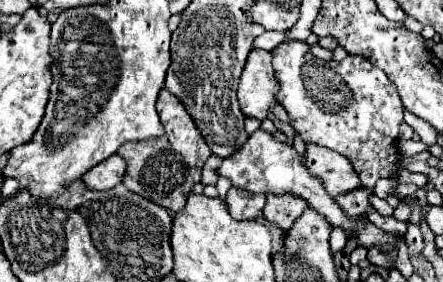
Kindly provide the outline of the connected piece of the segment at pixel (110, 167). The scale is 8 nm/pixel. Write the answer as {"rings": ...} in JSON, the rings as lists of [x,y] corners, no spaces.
{"rings":[[[113,154],[111,158],[107,158],[107,162],[99,162],[99,166],[93,166],[83,176],[83,180],[93,190],[109,190],[121,184],[123,174],[125,174],[125,160],[119,154]]]}

